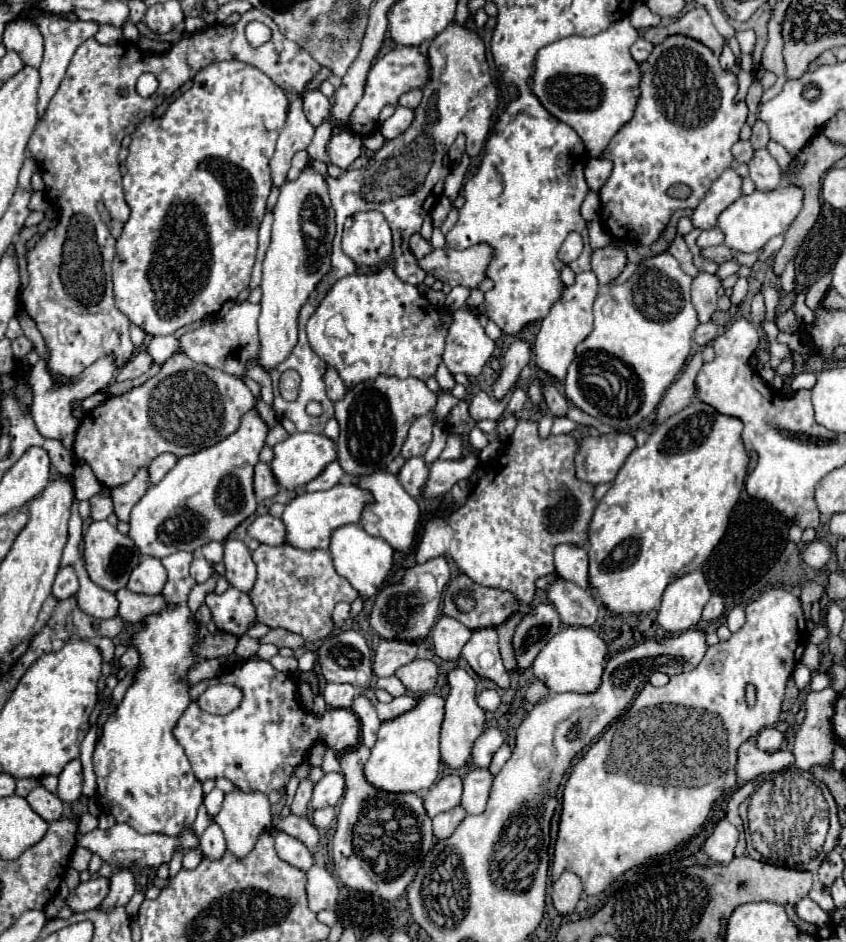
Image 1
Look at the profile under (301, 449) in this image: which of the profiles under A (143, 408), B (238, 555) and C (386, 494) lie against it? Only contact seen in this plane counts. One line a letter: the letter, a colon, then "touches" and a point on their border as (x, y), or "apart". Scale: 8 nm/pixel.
A: apart
B: apart
C: apart

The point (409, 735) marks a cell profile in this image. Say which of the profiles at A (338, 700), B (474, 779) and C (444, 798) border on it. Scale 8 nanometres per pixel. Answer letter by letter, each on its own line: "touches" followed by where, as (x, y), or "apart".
A: apart
B: apart
C: touches (432, 785)

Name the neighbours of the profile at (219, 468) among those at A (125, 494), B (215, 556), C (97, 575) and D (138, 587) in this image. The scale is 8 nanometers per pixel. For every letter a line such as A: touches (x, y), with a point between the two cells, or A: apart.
A: touches (138, 502)
B: touches (209, 543)
C: touches (136, 544)
D: touches (152, 557)

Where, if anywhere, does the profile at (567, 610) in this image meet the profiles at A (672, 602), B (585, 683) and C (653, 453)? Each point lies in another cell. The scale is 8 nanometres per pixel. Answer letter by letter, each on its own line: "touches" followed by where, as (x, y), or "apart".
A: apart
B: touches (576, 626)
C: touches (594, 595)

